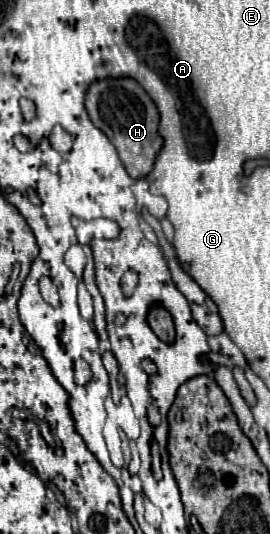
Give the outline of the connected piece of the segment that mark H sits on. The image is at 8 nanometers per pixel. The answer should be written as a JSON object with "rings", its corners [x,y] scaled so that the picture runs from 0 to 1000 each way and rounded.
{"rings":[[[493,146],[359,150],[322,172],[315,202],[330,202],[337,228],[433,277],[478,330],[500,337],[544,330],[574,311],[589,281],[604,277],[604,258],[589,251],[589,210],[552,176]]]}

